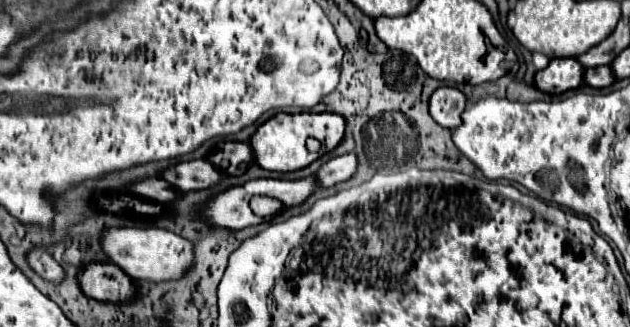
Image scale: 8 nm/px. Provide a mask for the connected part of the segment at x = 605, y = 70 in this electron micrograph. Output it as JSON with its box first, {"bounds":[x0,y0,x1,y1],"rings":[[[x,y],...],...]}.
{"bounds":[584,67,614,87],"rings":[[[594,67],[584,71],[584,83],[590,87],[608,87],[614,81],[610,67]]]}

